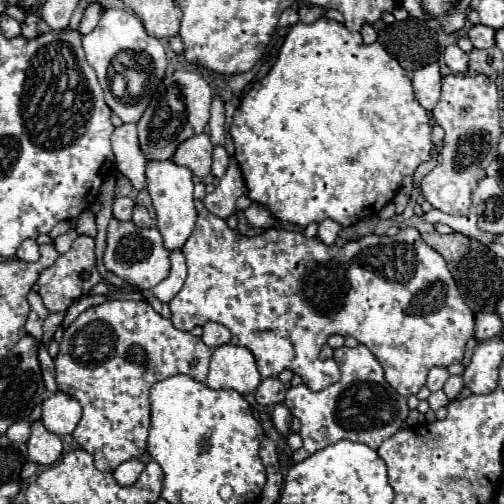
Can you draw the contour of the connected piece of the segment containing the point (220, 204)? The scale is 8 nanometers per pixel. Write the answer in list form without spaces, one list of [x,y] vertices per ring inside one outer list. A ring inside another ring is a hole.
[[[230,156],[230,166],[228,166],[226,174],[222,176],[220,184],[216,186],[216,190],[212,194],[206,194],[206,198],[202,202],[214,216],[228,220],[236,212],[236,208],[234,208],[236,198],[242,194],[246,194],[246,184],[244,184],[240,166],[236,164],[236,158]]]

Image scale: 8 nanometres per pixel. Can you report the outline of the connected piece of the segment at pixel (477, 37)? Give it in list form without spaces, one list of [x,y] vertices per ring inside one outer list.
[[[478,24],[468,30],[468,38],[474,44],[474,48],[490,48],[494,46],[494,32],[496,32],[494,28]]]

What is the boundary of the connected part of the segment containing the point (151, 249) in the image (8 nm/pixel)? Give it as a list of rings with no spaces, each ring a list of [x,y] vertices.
[[[112,218],[108,224],[108,248],[104,254],[104,264],[110,272],[120,276],[134,288],[152,290],[168,276],[170,252],[164,248],[158,228],[138,228],[132,222],[118,222]]]

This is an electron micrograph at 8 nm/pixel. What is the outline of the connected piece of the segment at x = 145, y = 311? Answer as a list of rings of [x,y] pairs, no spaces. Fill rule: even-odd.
[[[112,300],[82,312],[72,322],[72,326],[64,330],[64,338],[60,342],[60,354],[54,360],[58,390],[62,390],[64,394],[70,394],[82,406],[82,418],[76,430],[72,432],[74,440],[80,444],[80,448],[88,450],[94,456],[94,464],[102,472],[116,470],[116,466],[120,466],[130,458],[140,458],[146,452],[146,444],[148,444],[150,386],[176,374],[188,374],[198,382],[204,382],[208,376],[210,356],[212,356],[212,350],[202,342],[202,338],[196,338],[190,332],[182,332],[174,328],[170,320],[162,318],[144,300],[142,302]],[[124,318],[132,318],[136,322],[134,332],[126,332],[122,328]]]

